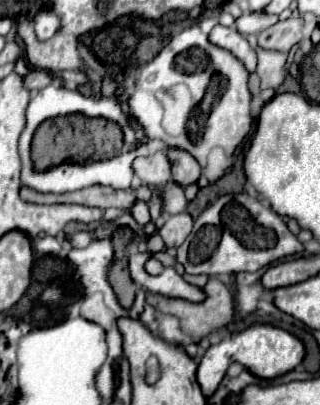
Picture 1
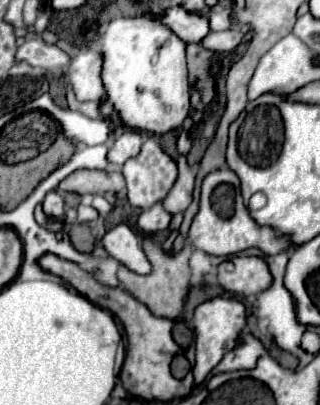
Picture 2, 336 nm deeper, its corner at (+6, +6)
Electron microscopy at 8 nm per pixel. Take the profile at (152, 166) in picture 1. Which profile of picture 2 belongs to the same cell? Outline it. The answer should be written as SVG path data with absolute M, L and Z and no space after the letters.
M125 131L125 133L115 141L115 145L109 149L107 159L109 159L109 163L123 165L127 159L135 157L135 155L141 151L141 145L143 145L143 139L141 139L139 133L135 133L135 131Z

